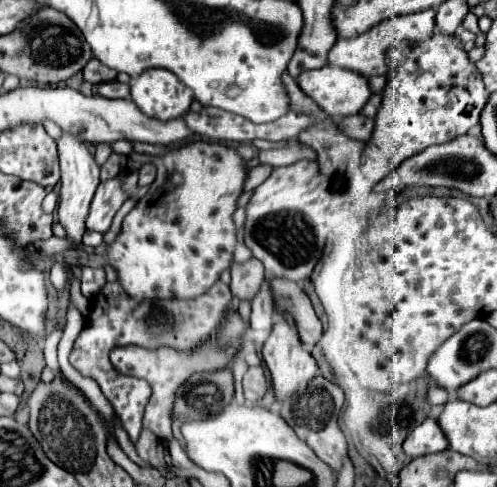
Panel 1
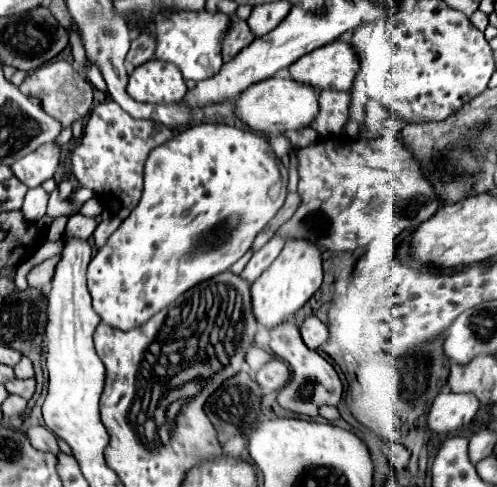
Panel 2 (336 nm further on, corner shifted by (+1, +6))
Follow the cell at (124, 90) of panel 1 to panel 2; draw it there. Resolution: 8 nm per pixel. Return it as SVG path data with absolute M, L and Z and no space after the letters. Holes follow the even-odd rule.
M142 33L132 41L126 61L132 63L134 67L138 67L154 57L154 49L156 49L156 41L152 41L152 37L148 37L148 33Z

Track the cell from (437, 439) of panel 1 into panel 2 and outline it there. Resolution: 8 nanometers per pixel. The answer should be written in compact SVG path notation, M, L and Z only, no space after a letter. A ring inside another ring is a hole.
M442 391L430 409L428 415L428 427L434 433L450 433L456 431L476 417L480 411L480 401L472 397L472 393L452 393L452 391Z

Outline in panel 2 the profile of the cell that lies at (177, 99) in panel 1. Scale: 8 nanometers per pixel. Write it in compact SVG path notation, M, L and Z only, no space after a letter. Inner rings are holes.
M152 59L132 71L126 91L144 103L178 103L186 95L186 83L176 65Z

